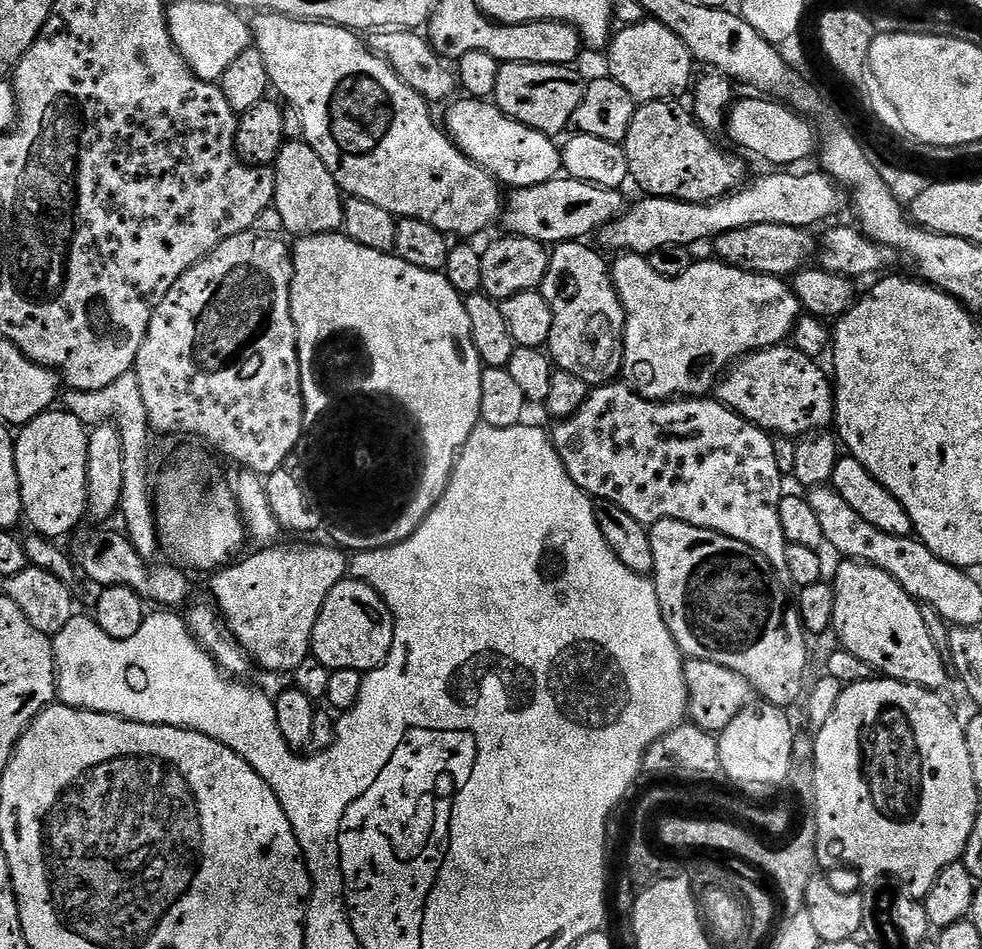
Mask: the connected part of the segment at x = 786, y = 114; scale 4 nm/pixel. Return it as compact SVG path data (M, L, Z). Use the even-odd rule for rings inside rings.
M756 98L760 100L737 99L731 105L726 116L726 132L736 139L737 144L756 156L761 156L768 164L796 164L808 155L815 153L818 148L818 132L812 129L813 121L809 117L791 109L783 102L772 98Z

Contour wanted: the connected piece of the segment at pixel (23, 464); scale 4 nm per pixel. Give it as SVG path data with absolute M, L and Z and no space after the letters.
M49 410L43 412L38 418L34 418L29 424L23 425L19 429L18 435L15 437L16 445L16 469L18 470L18 482L20 483L20 493L22 494L22 502L24 503L23 519L28 520L28 524L33 533L37 536L45 538L60 538L56 536L64 536L67 532L72 532L80 524L80 519L85 519L88 510L88 483L86 482L86 466L88 465L88 434L89 429L82 423L74 413L67 410Z

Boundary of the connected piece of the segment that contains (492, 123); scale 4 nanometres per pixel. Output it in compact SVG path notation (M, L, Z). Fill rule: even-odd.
M463 99L451 105L446 131L466 158L485 168L501 185L509 184L512 190L545 184L561 175L562 148L553 137L510 118L491 99Z

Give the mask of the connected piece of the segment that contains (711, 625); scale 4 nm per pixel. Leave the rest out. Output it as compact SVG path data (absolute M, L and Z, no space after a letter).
M663 520L651 525L650 546L654 550L654 583L656 585L660 609L664 615L664 621L670 630L670 634L676 640L676 645L680 647L681 653L685 657L694 660L718 662L718 666L726 666L730 670L734 670L739 676L746 678L759 695L761 692L764 695L763 699L769 704L789 706L788 704L794 703L799 698L800 691L802 691L802 696L802 693L805 691L804 675L807 674L808 670L810 671L810 640L804 631L804 624L800 621L799 607L793 601L792 604L788 601L788 592L780 585L781 577L770 566L770 562L766 562L766 558L762 558L762 554L758 554L758 550L754 550L746 542L738 542L734 538L724 536L714 530L690 526L681 520Z

